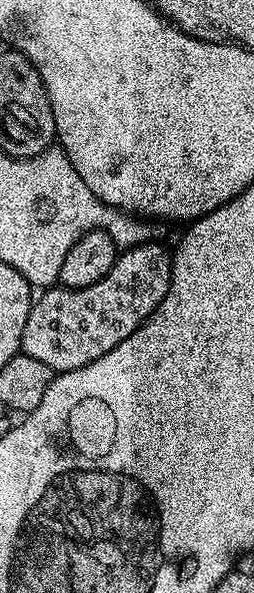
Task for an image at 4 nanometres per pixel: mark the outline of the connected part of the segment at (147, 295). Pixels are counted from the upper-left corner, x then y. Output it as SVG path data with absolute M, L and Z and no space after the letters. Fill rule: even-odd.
M158 241L143 242L122 251L116 257L113 268L97 284L89 284L89 288L70 290L68 286L56 285L47 288L43 294L34 299L31 311L25 320L25 332L21 336L22 353L33 356L33 360L41 360L52 372L85 368L85 364L93 364L93 360L101 360L105 352L113 352L121 340L125 340L135 329L151 315L165 300L171 283L172 251L158 246Z

